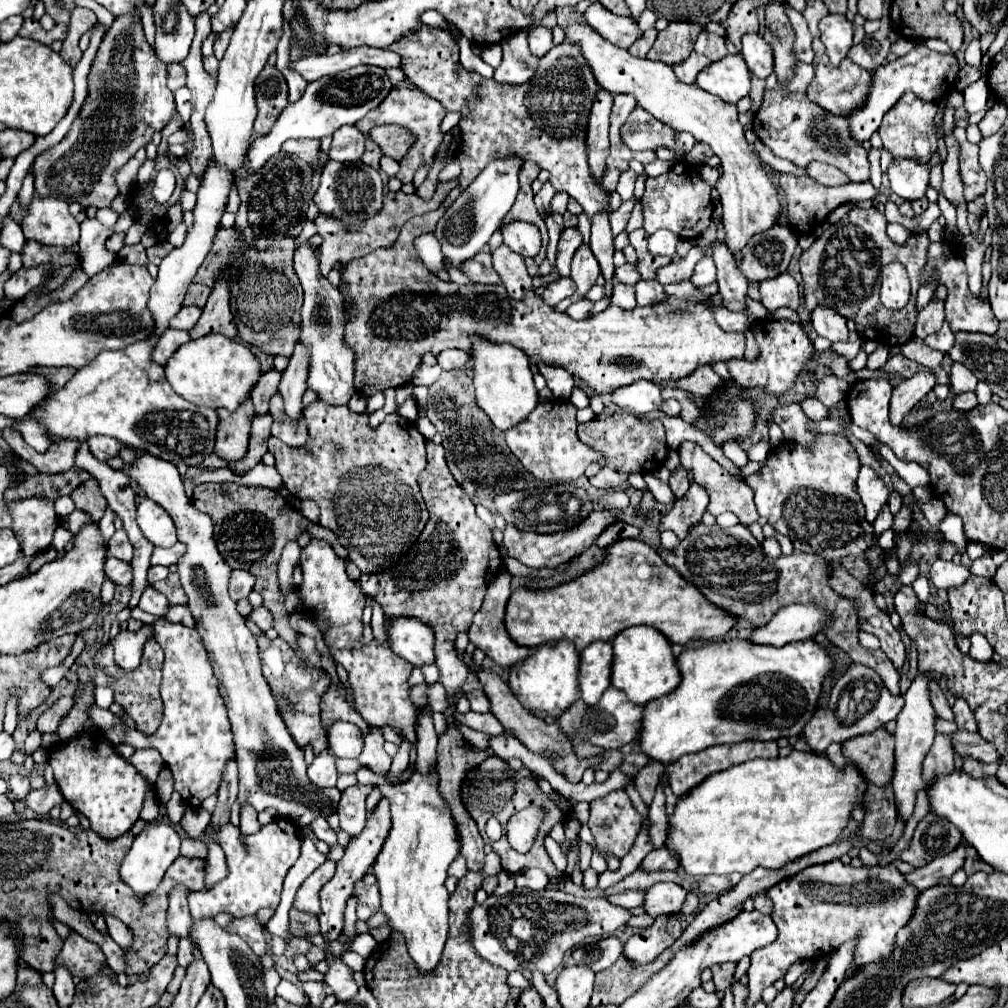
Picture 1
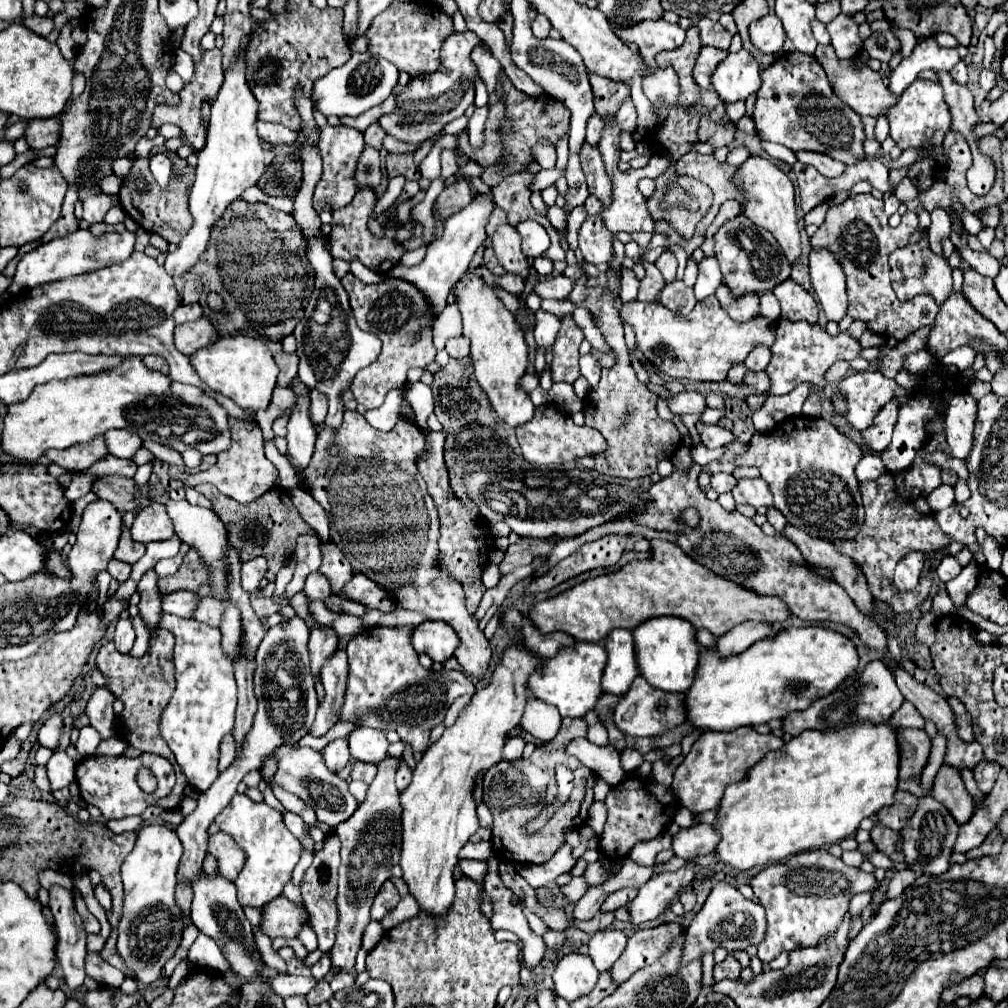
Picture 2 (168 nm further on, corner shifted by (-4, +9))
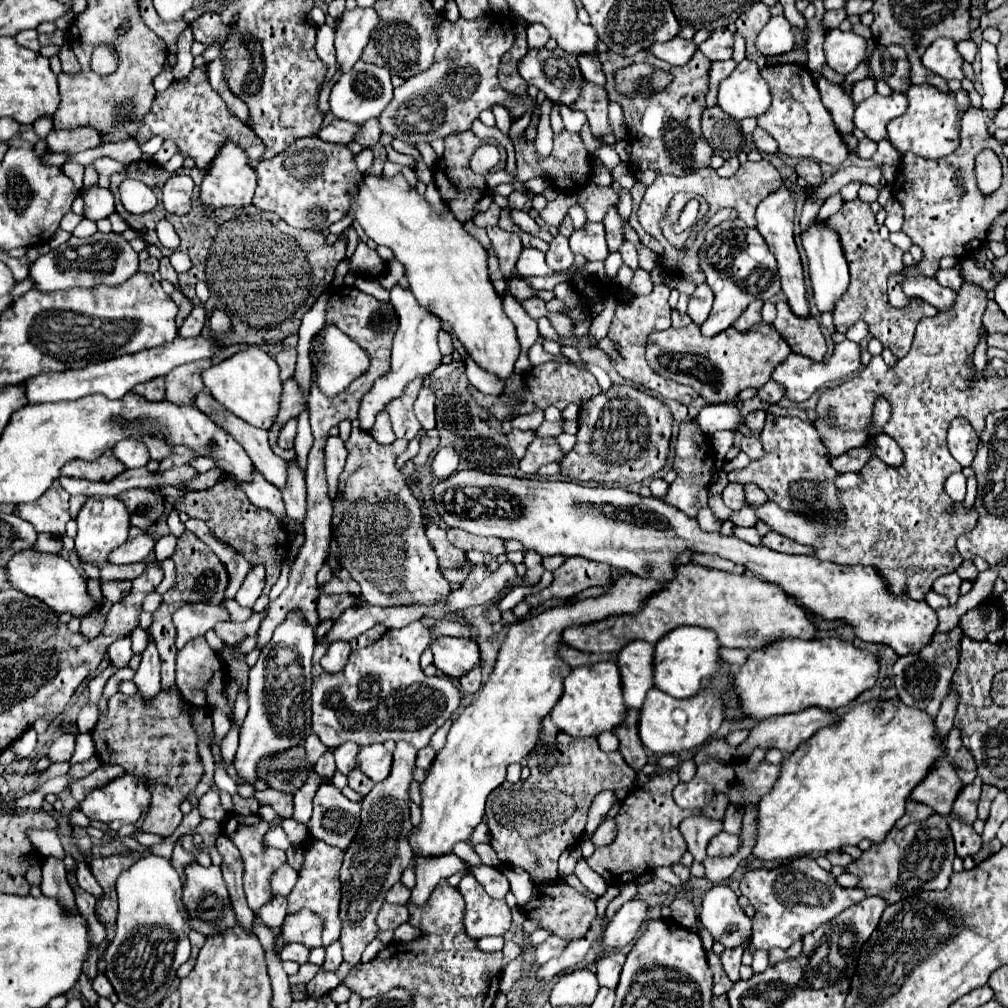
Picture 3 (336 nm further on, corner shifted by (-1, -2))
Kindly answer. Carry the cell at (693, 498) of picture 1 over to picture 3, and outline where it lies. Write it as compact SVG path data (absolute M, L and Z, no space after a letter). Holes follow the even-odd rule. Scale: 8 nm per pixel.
M727 484L727 488L723 490L723 502L733 508L733 510L739 510L741 504L745 500L745 494L743 494L743 486L737 486L737 484Z

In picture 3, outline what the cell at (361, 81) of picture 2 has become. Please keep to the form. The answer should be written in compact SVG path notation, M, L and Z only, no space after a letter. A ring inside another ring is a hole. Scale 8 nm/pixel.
M357 60L353 70L341 74L341 78L331 88L331 96L329 96L333 116L353 124L363 124L369 118L379 118L391 100L393 100L393 86L391 86L389 70L375 64L367 64L363 60Z

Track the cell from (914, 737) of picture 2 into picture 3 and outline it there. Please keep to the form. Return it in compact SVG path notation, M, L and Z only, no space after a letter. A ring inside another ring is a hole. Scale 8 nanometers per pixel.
M937 758L935 764L929 768L927 776L917 784L917 788L913 788L909 798L927 804L941 816L947 816L961 788L963 782L957 778L953 766L945 758Z

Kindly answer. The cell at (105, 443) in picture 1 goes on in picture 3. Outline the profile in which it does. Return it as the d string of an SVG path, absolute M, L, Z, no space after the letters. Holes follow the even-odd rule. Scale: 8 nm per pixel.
M121 440L113 446L113 454L125 468L139 468L149 462L149 452L141 440Z

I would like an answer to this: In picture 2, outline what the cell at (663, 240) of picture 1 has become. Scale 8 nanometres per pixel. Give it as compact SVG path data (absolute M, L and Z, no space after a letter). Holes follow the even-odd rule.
M646 263L646 279L640 281L640 289L638 289L638 301L652 301L652 303L660 303L660 289L666 285L662 273L652 265Z

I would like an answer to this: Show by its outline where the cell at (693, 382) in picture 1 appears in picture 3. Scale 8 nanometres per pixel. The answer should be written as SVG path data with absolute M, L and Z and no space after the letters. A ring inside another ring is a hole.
M769 380L765 386L761 386L759 390L759 400L765 402L765 404L777 404L779 400L783 398L783 390L781 390L781 384Z

